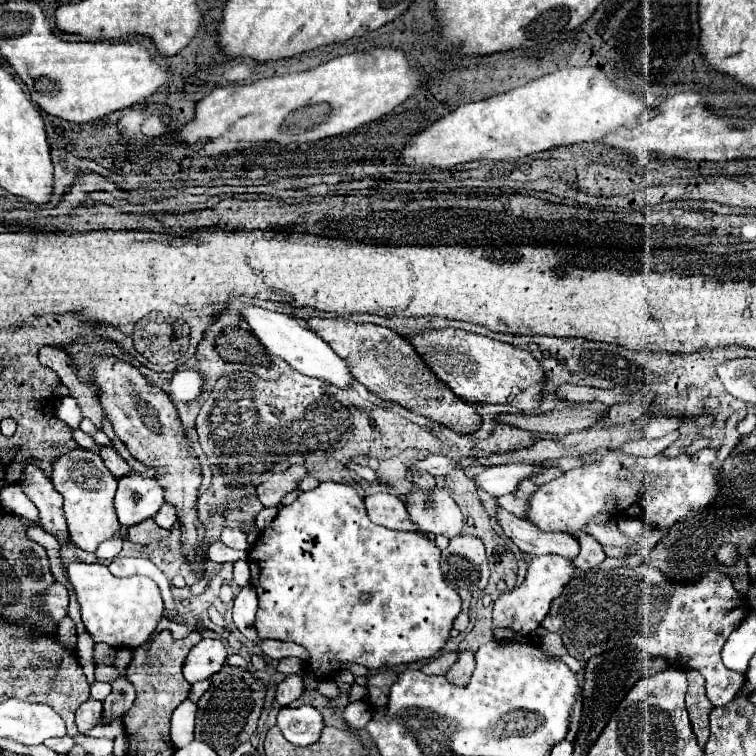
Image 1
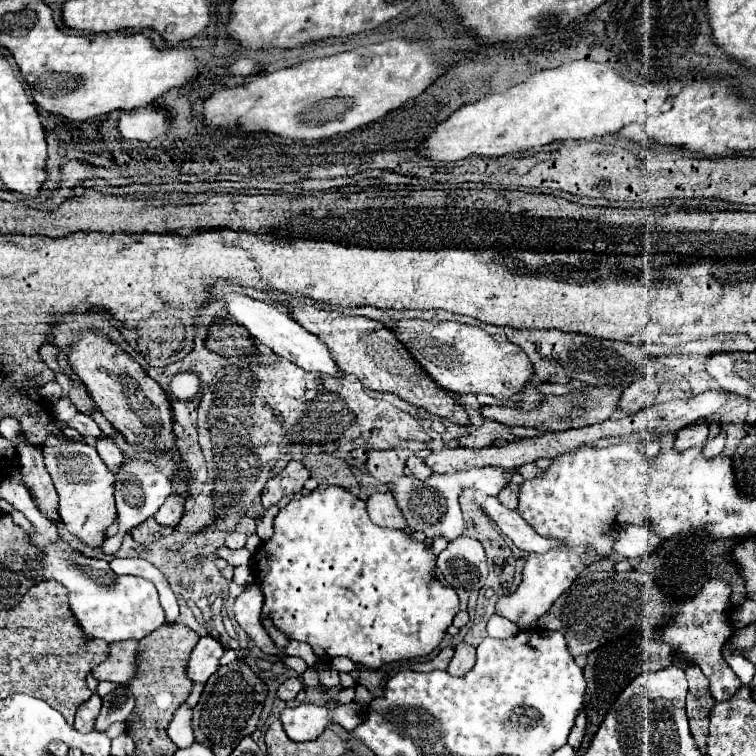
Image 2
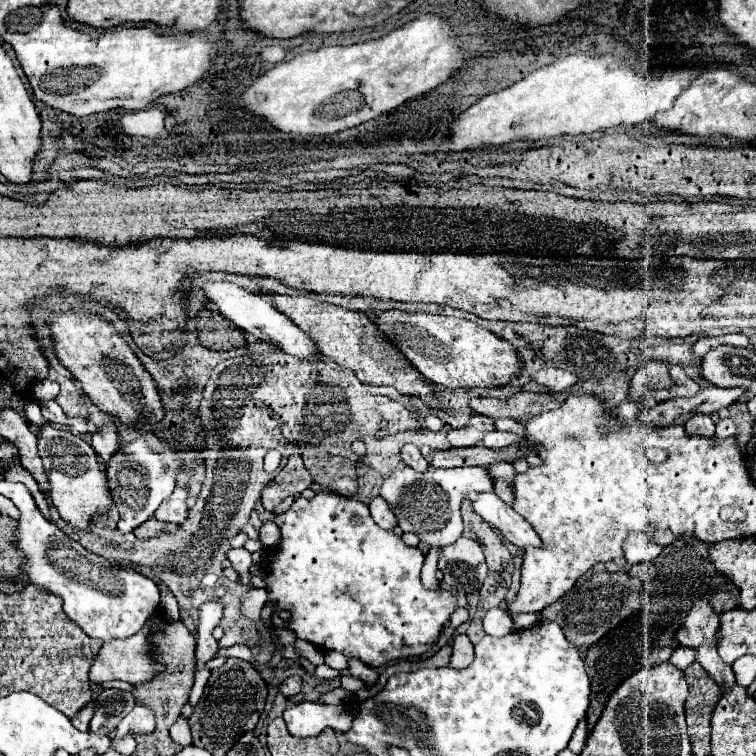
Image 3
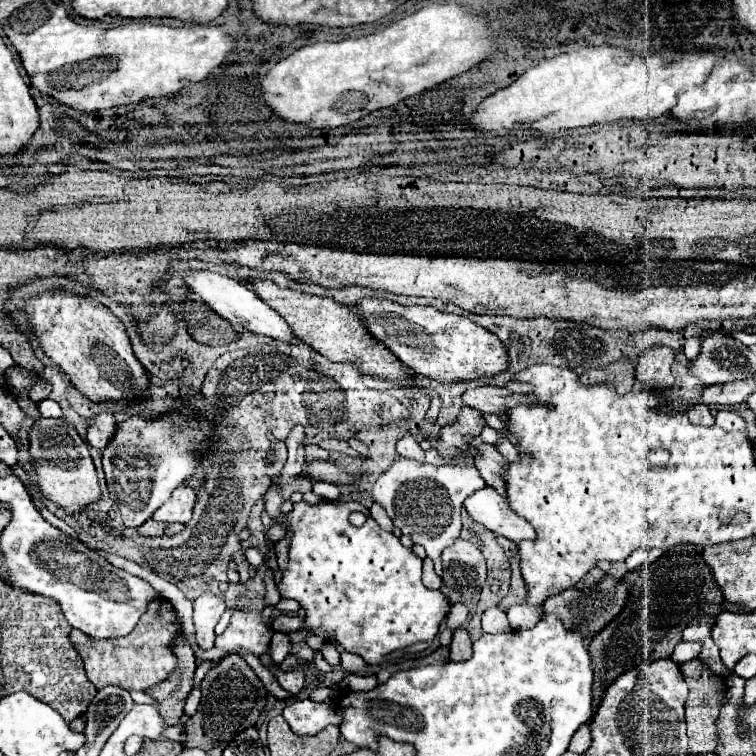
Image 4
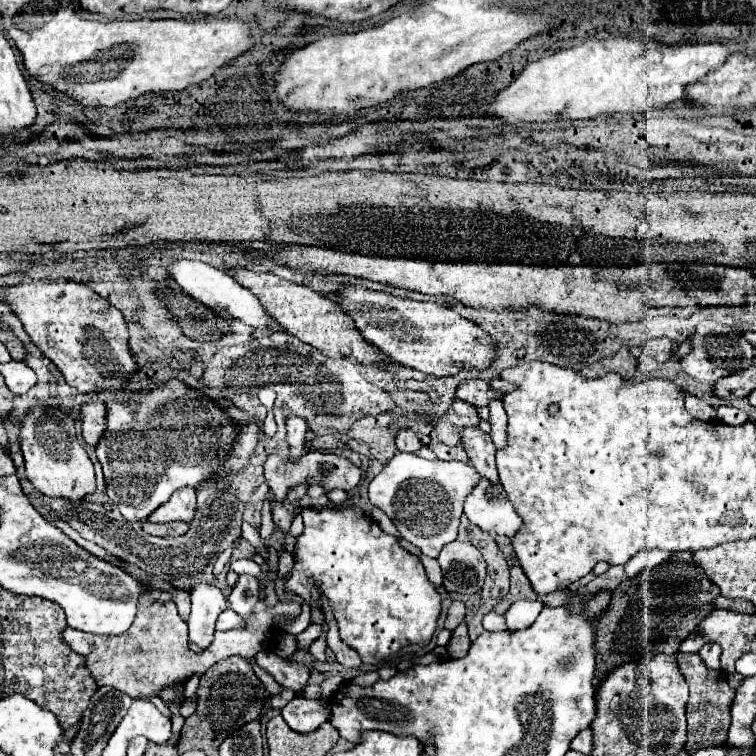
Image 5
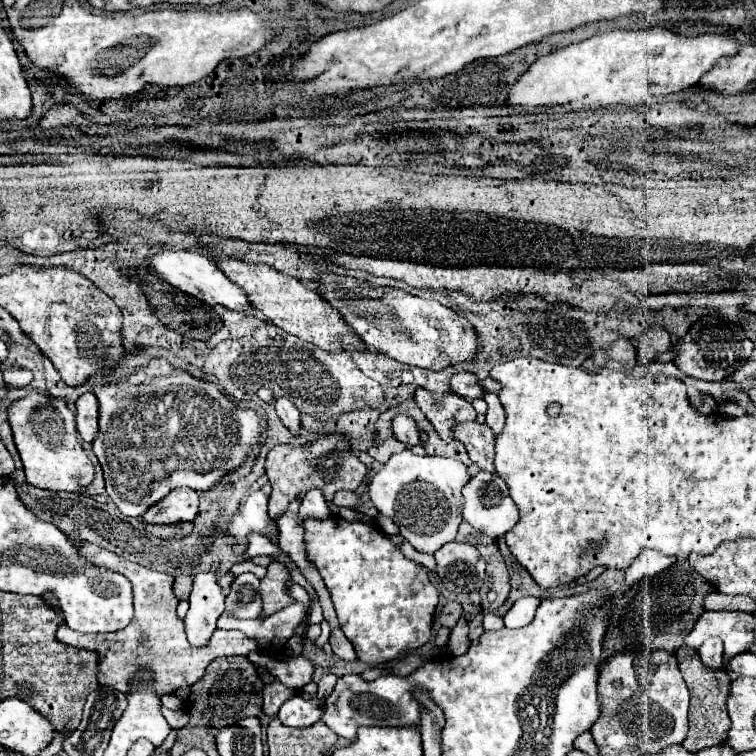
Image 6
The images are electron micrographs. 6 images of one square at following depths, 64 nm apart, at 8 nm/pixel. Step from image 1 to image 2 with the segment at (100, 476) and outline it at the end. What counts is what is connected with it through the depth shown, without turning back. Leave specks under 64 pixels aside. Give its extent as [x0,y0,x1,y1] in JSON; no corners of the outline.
[42,436,116,546]

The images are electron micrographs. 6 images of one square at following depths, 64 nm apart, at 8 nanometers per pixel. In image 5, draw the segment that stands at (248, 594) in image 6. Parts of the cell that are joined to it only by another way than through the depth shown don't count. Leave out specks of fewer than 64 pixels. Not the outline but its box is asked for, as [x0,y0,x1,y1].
[228,575,258,618]

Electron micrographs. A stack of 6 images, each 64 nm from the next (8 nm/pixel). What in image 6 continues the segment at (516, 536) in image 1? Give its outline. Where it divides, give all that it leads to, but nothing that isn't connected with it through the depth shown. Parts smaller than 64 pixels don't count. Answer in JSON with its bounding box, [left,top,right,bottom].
[462,472,518,538]

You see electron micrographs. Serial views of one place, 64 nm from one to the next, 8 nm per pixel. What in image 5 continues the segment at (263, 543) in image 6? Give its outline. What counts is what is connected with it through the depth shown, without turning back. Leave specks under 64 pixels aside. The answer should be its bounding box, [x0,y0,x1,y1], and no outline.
[242,522,268,552]

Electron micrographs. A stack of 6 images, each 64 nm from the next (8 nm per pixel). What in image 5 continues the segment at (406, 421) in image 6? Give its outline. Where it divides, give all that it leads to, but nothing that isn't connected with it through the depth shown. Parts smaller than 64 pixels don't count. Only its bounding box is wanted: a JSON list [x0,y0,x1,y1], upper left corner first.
[396,428,422,452]

